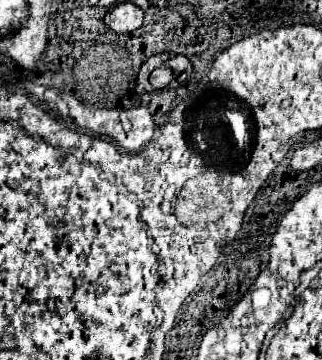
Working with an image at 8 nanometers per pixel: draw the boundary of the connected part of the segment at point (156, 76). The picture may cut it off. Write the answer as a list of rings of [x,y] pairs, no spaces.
[[[159,66],[159,68],[155,68],[155,70],[151,72],[151,78],[149,78],[149,82],[151,82],[151,86],[153,86],[155,90],[163,90],[171,80],[173,80],[173,70],[171,70],[169,66]]]

